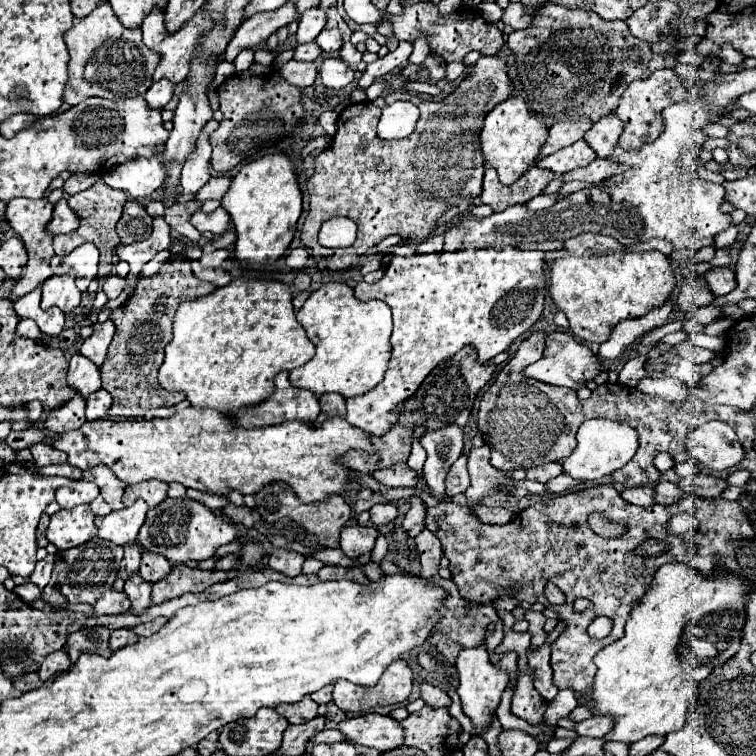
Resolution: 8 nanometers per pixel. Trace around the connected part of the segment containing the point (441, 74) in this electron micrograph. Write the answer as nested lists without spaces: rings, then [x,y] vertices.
[[[429,54],[423,66],[429,70],[429,74],[431,74],[433,80],[443,80],[443,78],[445,78],[445,62],[443,62],[441,56]]]

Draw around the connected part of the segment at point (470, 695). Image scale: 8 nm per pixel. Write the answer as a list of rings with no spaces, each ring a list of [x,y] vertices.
[[[485,646],[465,648],[457,658],[457,672],[459,672],[457,694],[461,698],[465,716],[471,718],[471,722],[473,722],[473,734],[471,736],[481,736],[487,730],[487,724],[491,724],[491,720],[495,718],[495,710],[497,710],[501,694],[509,682],[509,676],[507,676],[507,672],[499,670],[489,660],[489,652]]]

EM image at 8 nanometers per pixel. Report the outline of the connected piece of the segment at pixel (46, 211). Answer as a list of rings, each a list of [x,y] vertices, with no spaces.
[[[13,198],[7,204],[7,212],[5,212],[9,226],[21,236],[28,254],[28,262],[24,268],[24,275],[21,280],[15,282],[13,288],[13,298],[21,298],[29,292],[33,292],[39,284],[43,284],[47,278],[53,276],[51,268],[49,268],[49,260],[53,258],[53,234],[47,232],[47,224],[53,218],[53,204],[47,198],[39,198],[39,200],[31,200],[31,198]]]

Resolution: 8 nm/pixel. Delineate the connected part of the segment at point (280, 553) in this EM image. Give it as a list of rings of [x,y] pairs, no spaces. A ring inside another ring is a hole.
[[[275,548],[269,556],[269,568],[275,572],[281,572],[285,576],[299,576],[301,574],[301,566],[303,566],[305,558],[297,552],[287,552],[281,548]]]

